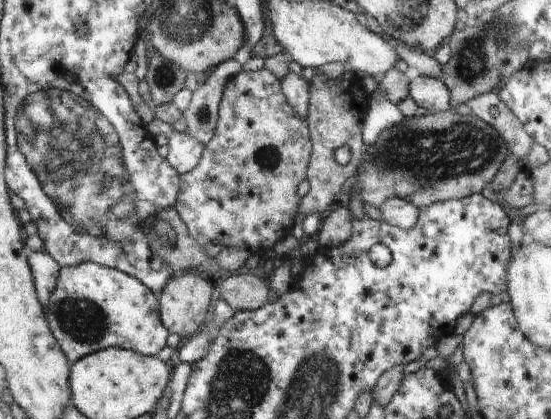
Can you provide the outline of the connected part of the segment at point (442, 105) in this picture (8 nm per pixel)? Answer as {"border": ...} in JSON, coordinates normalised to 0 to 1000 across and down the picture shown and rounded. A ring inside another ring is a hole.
{"border":[[[760,181],[742,200],[742,229],[757,251],[786,267],[817,260],[817,222],[797,186]]]}

